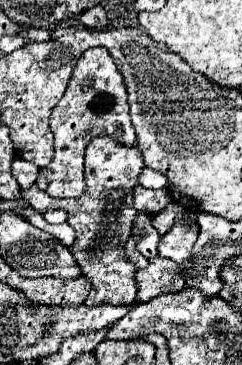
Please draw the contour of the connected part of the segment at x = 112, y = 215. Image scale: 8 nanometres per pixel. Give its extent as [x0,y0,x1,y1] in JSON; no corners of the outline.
[22,135,144,307]

